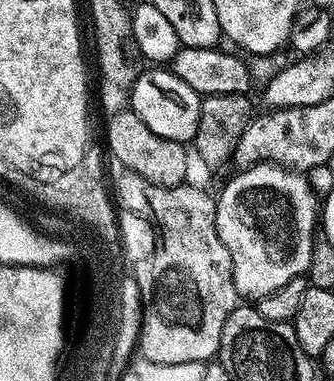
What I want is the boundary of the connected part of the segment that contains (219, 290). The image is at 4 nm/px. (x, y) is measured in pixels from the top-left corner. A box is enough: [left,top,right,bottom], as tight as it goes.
[139,184,239,365]

